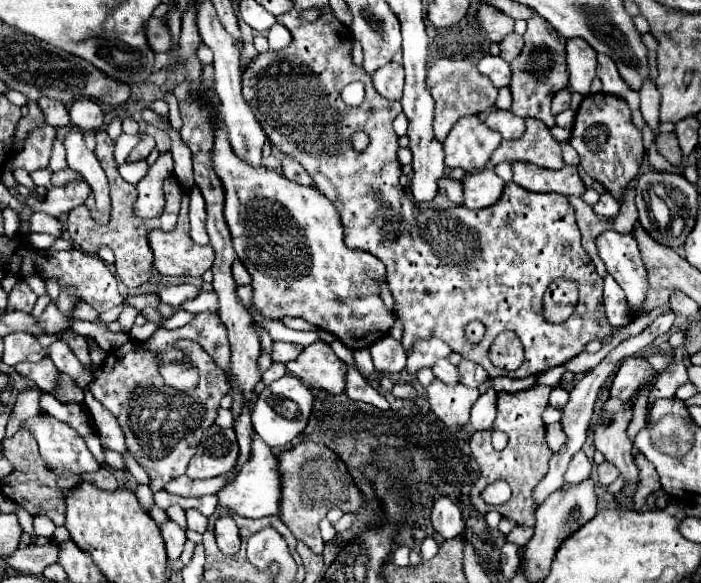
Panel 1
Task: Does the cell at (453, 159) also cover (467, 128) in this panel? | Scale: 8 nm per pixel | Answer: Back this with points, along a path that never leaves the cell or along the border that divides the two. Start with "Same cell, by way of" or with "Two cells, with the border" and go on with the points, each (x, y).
Same cell, by way of (454, 160)

